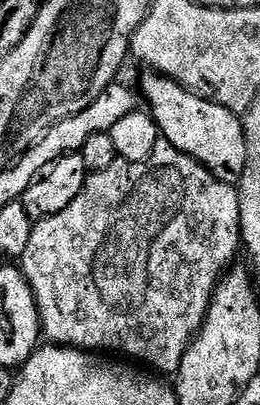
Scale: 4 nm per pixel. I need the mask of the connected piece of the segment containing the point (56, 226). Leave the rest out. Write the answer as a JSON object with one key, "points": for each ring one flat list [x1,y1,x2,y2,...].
{"points":[[160,140,156,144,156,152,152,152,148,160,143,162,119,160,100,172,90,174,80,196,76,196,76,200,72,200,72,204,68,204,64,212,56,212,56,216,37,219,34,223,32,240,28,240,28,248,24,248,22,253,20,269,34,292,34,299,38,304,38,315,42,317,43,335,53,345,73,346,76,350,91,352,115,350,118,354,127,354,135,363,147,362,151,366,147,366,151,371,174,376,177,375,190,345,194,343,194,338,206,323,206,313,210,308,214,290,218,287,219,278,237,259,234,257,240,254,241,246,240,200,237,189,229,182,221,182,211,170,201,166,192,156,180,152,172,143]]}

